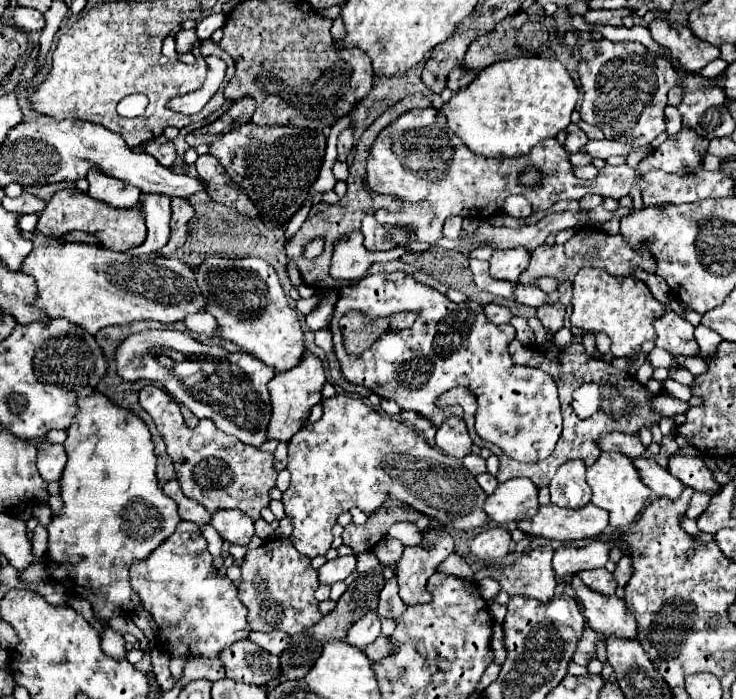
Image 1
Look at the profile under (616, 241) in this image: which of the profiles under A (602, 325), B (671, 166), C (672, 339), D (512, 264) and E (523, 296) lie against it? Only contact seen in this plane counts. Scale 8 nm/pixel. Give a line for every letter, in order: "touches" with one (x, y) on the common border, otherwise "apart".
A: touches (600, 268)
B: apart
C: apart
D: touches (525, 268)
E: touches (526, 285)

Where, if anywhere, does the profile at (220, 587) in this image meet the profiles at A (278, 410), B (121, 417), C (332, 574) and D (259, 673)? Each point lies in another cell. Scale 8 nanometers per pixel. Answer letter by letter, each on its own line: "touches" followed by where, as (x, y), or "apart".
A: apart
B: touches (145, 558)
C: apart
D: touches (230, 645)

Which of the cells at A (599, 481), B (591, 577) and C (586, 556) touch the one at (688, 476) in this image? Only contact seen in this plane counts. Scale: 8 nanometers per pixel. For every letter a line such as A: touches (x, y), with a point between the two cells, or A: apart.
A: apart
B: apart
C: apart

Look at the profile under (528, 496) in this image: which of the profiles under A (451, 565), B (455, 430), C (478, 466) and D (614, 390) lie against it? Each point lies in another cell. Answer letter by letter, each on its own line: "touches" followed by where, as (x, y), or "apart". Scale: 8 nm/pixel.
A: apart
B: apart
C: apart
D: touches (522, 476)

